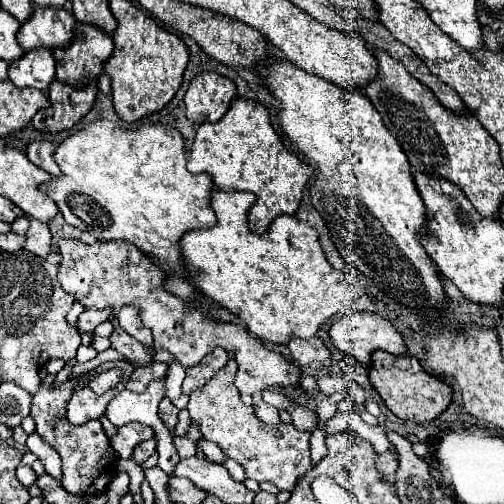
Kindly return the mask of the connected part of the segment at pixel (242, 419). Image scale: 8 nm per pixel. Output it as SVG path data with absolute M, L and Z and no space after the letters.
M228 360L228 364L212 376L202 388L190 394L188 412L194 424L198 424L204 440L216 442L228 458L240 462L248 474L248 478L256 482L272 482L278 490L292 492L296 482L304 478L304 474L312 468L310 464L310 432L300 432L294 424L264 424L250 414L252 410L244 406L240 400L240 392L234 386L236 378L236 362Z

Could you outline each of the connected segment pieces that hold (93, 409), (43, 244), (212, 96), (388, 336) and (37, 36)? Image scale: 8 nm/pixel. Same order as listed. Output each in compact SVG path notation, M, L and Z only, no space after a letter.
M86 382L84 386L76 388L72 392L72 398L66 406L66 420L74 426L80 426L92 418L100 418L108 406L108 402L112 400L110 394L118 394L126 388L124 382L120 382L118 386L114 386L110 392L106 392L104 396L96 396L92 390L90 390L90 384Z
M30 220L30 228L26 232L26 244L24 248L36 256L46 256L50 254L52 248L52 232L48 224L42 224L38 220Z
M200 72L192 78L184 96L186 116L196 124L216 122L226 114L234 98L236 86L230 78L216 72Z
M370 312L346 314L344 318L336 320L336 322L330 326L330 332L328 332L328 334L330 334L332 344L334 344L338 350L354 356L354 358L356 358L358 362L362 362L362 364L370 364L370 354L372 354L374 350L386 350L386 352L390 352L390 354L394 354L394 356L406 354L406 344L404 344L404 340L402 340L402 336L398 334L398 330L394 328L394 324L392 324L390 320L378 316L378 314L370 314Z
M34 6L34 12L18 30L18 42L24 50L34 50L38 46L56 48L66 46L72 40L74 14L64 8Z

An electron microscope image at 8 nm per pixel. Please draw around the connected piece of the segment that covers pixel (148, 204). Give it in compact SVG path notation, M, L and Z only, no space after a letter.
M94 120L70 134L54 150L54 160L62 174L44 182L40 190L58 204L70 226L86 230L98 240L128 240L144 254L156 256L156 264L168 264L176 272L182 272L180 236L188 230L210 228L216 224L216 216L210 208L210 194L214 188L212 178L208 174L190 174L186 170L184 138L174 126L142 124L138 128L128 128L114 120Z

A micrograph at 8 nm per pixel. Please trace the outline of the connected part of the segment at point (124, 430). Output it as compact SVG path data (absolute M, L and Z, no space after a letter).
M126 424L122 428L118 428L118 434L110 440L112 448L116 452L118 458L130 458L134 448L144 442L154 438L154 430L150 426L142 426L142 424Z

